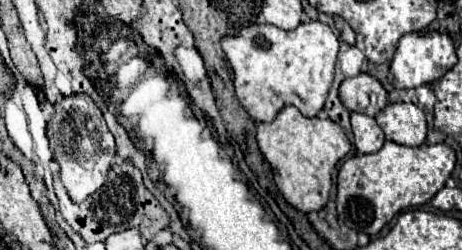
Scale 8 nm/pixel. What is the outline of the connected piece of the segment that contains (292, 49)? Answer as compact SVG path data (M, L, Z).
M304 21L298 29L284 31L274 25L254 23L250 27L244 27L236 37L224 37L222 49L234 69L236 97L252 119L266 123L274 121L276 115L288 105L294 105L304 117L316 117L324 109L334 79L334 65L338 55L338 37L332 33L328 25L320 21Z

